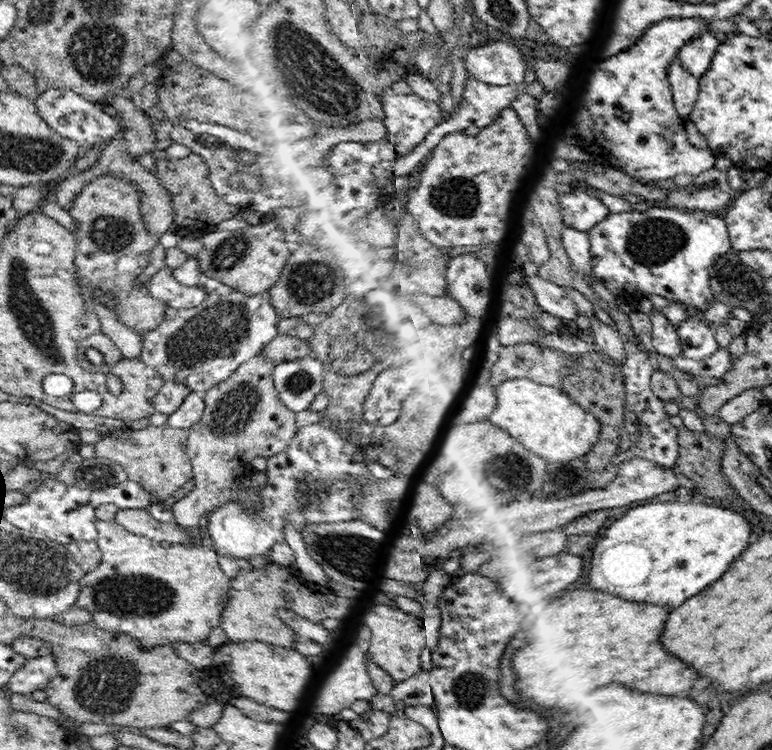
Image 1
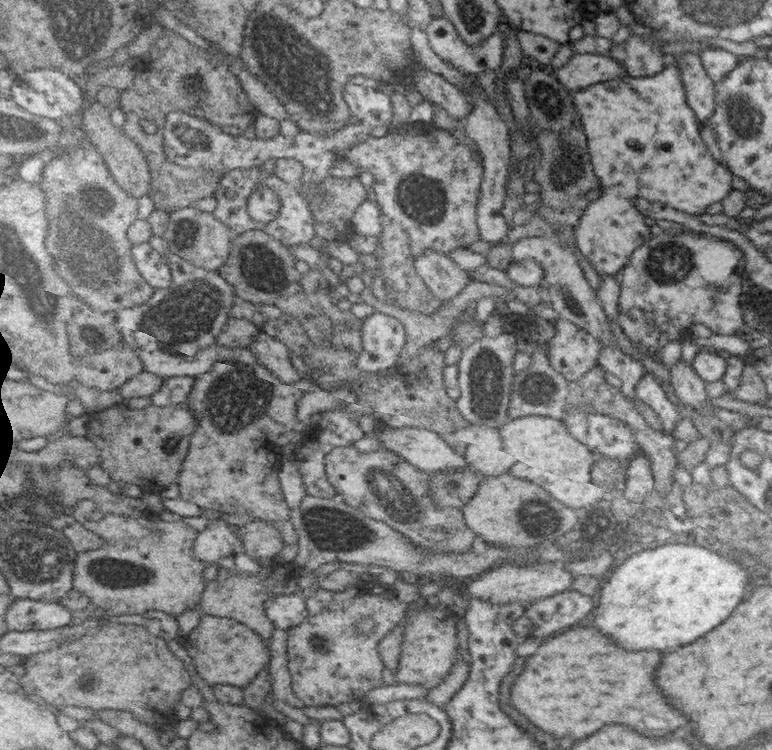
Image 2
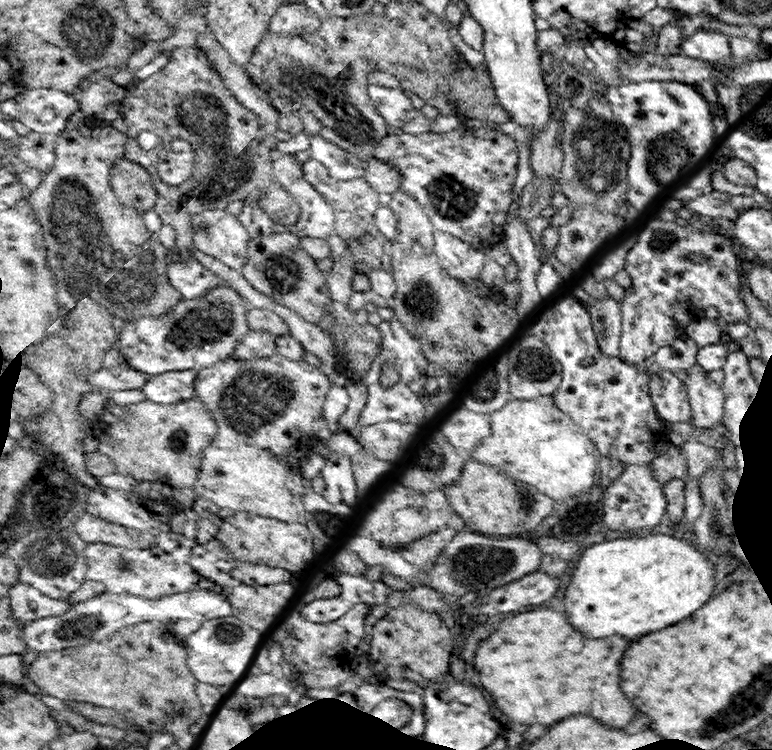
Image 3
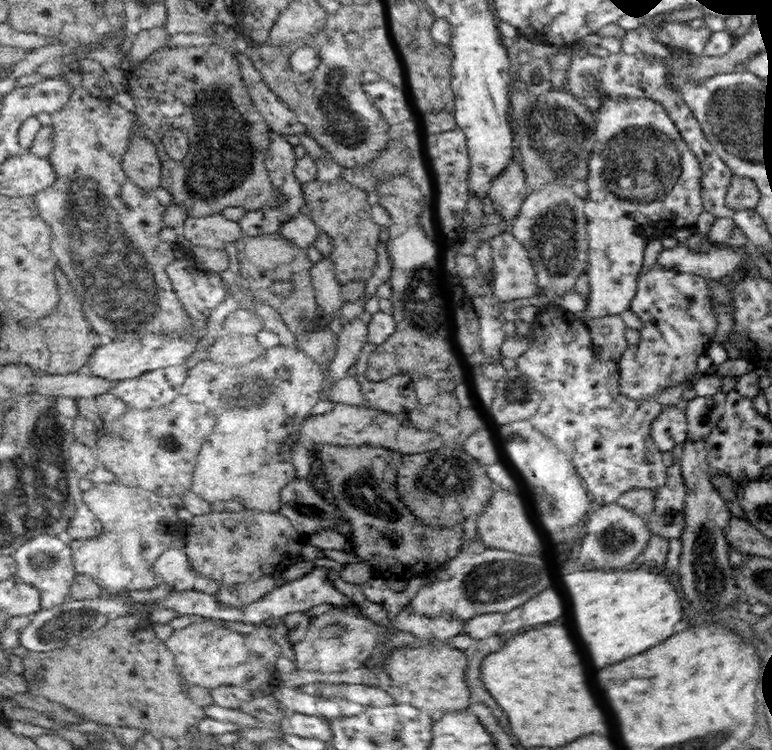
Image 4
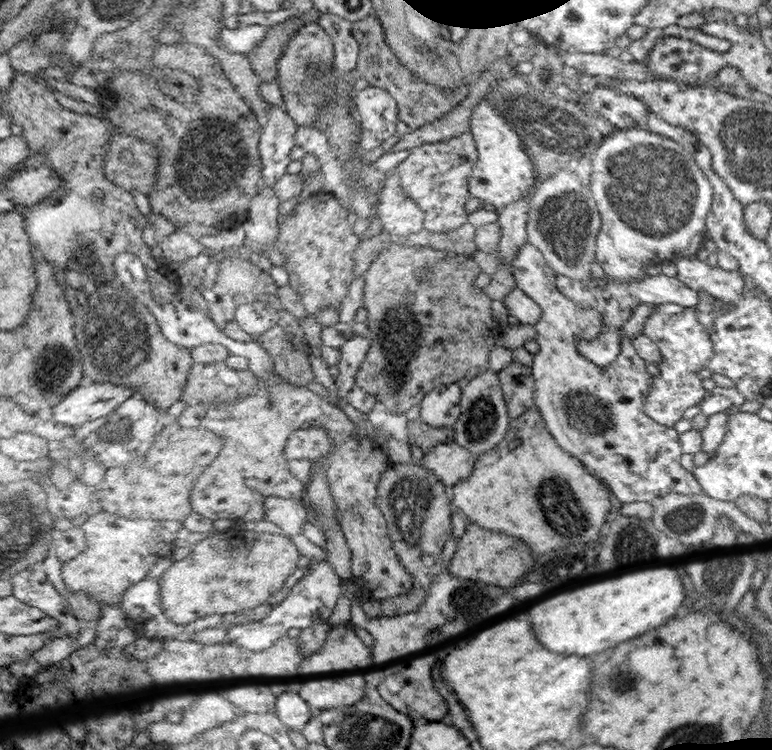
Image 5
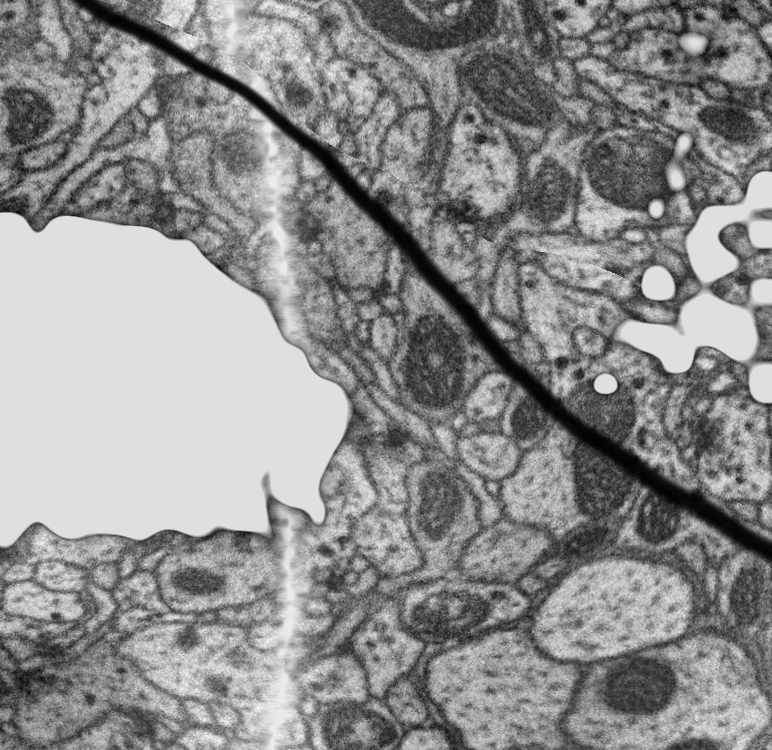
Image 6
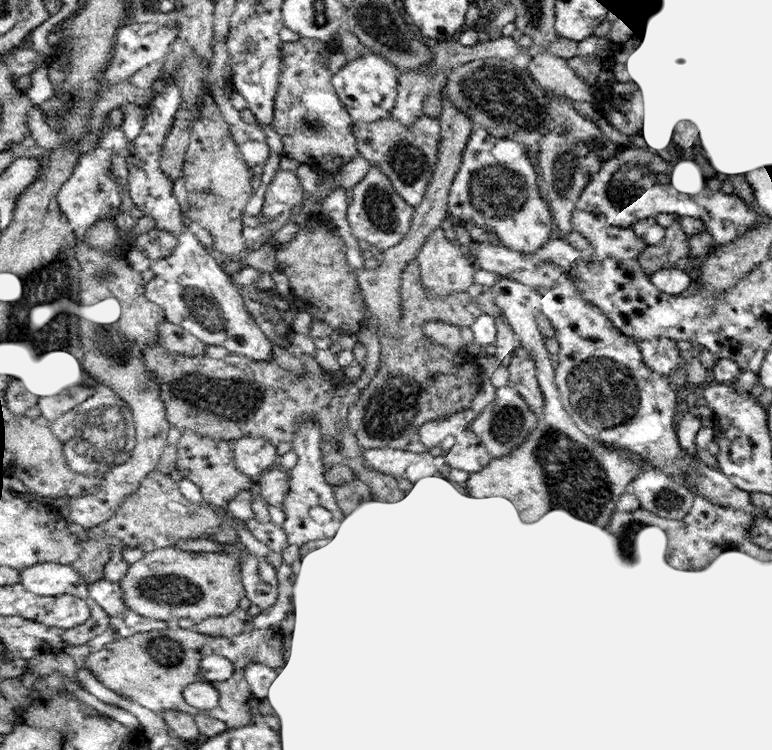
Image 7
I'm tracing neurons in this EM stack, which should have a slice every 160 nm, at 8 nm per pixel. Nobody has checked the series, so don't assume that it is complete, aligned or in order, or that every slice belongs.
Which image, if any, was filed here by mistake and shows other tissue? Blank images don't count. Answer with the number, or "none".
none

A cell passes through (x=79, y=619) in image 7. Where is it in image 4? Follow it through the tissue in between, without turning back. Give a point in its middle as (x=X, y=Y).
(x=18, y=598)

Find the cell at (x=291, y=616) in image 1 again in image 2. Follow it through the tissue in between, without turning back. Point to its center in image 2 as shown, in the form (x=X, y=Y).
(x=285, y=612)

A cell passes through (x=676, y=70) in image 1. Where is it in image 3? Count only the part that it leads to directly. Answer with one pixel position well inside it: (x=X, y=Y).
(x=713, y=48)

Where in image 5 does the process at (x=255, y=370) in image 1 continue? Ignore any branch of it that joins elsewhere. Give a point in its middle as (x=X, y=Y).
(x=253, y=468)

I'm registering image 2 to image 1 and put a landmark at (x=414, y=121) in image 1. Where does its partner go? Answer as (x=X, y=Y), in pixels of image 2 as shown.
(x=378, y=121)

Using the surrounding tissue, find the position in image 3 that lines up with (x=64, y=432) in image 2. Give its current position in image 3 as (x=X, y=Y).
(x=68, y=423)

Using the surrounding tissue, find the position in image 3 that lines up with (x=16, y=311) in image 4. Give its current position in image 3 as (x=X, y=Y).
(x=7, y=324)

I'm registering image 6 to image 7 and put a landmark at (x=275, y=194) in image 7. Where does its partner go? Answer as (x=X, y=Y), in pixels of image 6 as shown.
(x=308, y=163)

